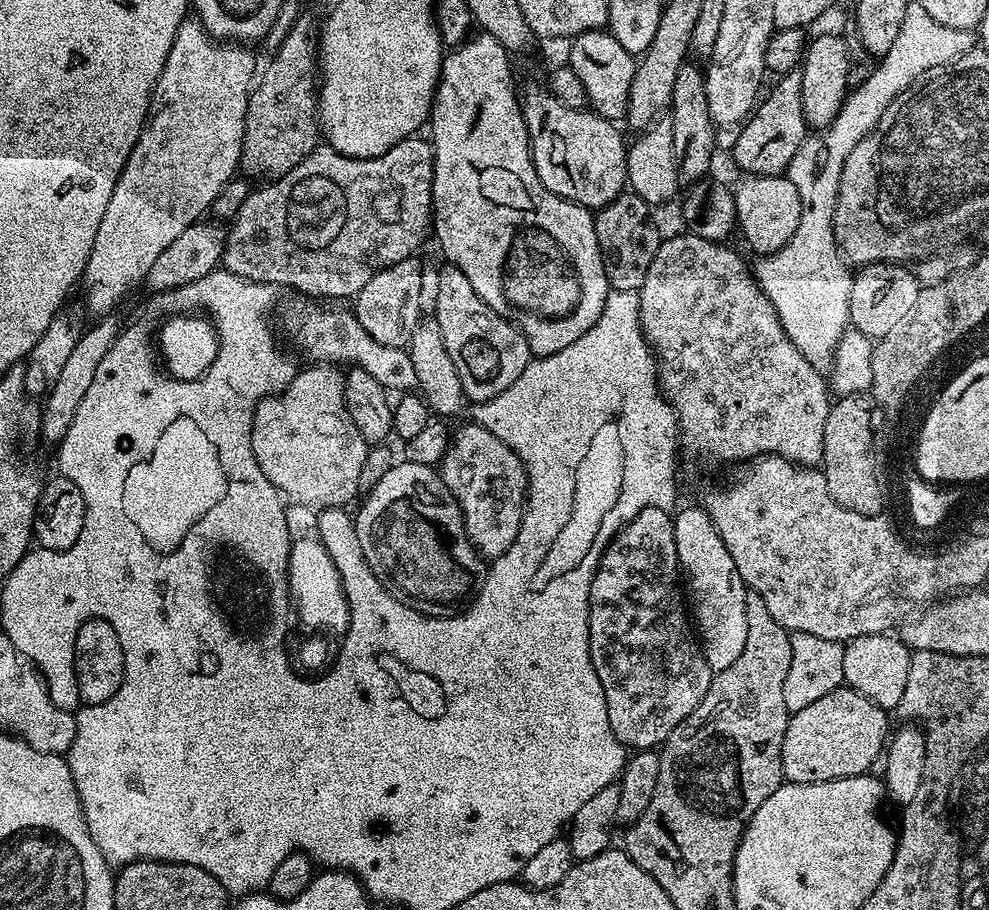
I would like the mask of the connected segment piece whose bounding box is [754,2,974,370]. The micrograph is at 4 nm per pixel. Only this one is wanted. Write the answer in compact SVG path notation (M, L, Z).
M909 3L894 46L879 57L866 82L849 91L832 125L823 129L822 134L805 138L798 154L790 158L786 178L794 182L794 190L798 190L802 206L798 230L794 230L786 246L759 257L760 261L754 264L754 275L780 319L788 341L818 369L824 370L831 365L834 350L850 322L848 307L853 273L836 247L832 229L842 166L846 166L846 158L850 158L854 146L876 131L882 114L886 114L890 102L894 102L902 90L926 74L926 70L949 64L951 60L973 51L972 38L972 32L942 26L942 22L934 22L922 6Z

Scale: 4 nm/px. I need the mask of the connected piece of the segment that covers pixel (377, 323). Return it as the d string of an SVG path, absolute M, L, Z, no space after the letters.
M411 256L395 263L392 267L380 271L362 288L355 297L352 311L358 322L376 342L384 346L407 347L422 315L418 308L419 291L421 289L423 263Z

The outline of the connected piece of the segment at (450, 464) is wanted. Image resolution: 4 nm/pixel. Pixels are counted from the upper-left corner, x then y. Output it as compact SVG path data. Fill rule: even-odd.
M467 422L460 429L453 431L450 436L450 447L446 450L443 460L438 465L440 477L444 479L444 485L452 492L453 498L464 515L466 534L472 540L477 552L485 558L495 558L502 555L518 538L524 506L528 502L528 475L524 469L524 463L518 458L518 454L510 446L490 434L481 424Z

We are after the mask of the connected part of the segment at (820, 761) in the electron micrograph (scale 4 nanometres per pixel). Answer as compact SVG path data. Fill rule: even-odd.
M847 686L830 690L830 694L818 698L818 702L791 713L788 717L786 734L782 738L782 770L785 781L789 784L817 784L847 776L865 775L885 751L890 739L888 716L889 713L874 702L870 702L870 698L862 698L862 694Z

